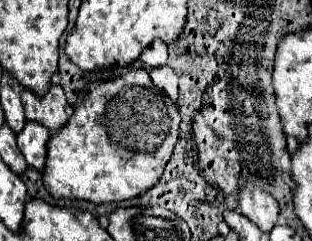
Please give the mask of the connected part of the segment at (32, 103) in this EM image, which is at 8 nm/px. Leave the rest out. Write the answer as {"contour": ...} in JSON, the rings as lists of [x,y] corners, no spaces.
{"contour":[[[50,86],[44,98],[38,98],[30,90],[22,90],[22,106],[26,120],[40,122],[50,132],[58,132],[68,122],[68,114],[66,114],[68,102],[60,86]]]}

